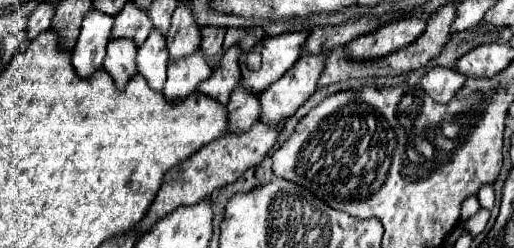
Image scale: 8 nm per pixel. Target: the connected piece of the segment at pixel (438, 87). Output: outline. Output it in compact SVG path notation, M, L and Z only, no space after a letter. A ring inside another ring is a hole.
M434 66L420 80L422 88L436 102L450 102L450 98L464 86L464 82L466 76L460 74L456 68L442 68L442 66Z

